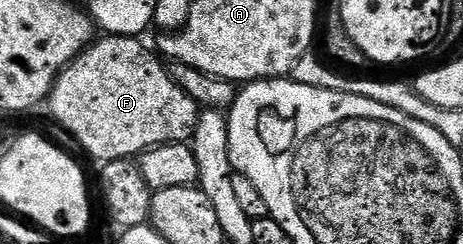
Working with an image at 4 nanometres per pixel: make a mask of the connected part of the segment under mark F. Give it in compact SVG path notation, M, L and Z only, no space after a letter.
M106 34L101 38L87 46L54 81L48 97L51 114L98 162L137 158L160 144L189 141L200 106L158 65L159 57L132 36Z

